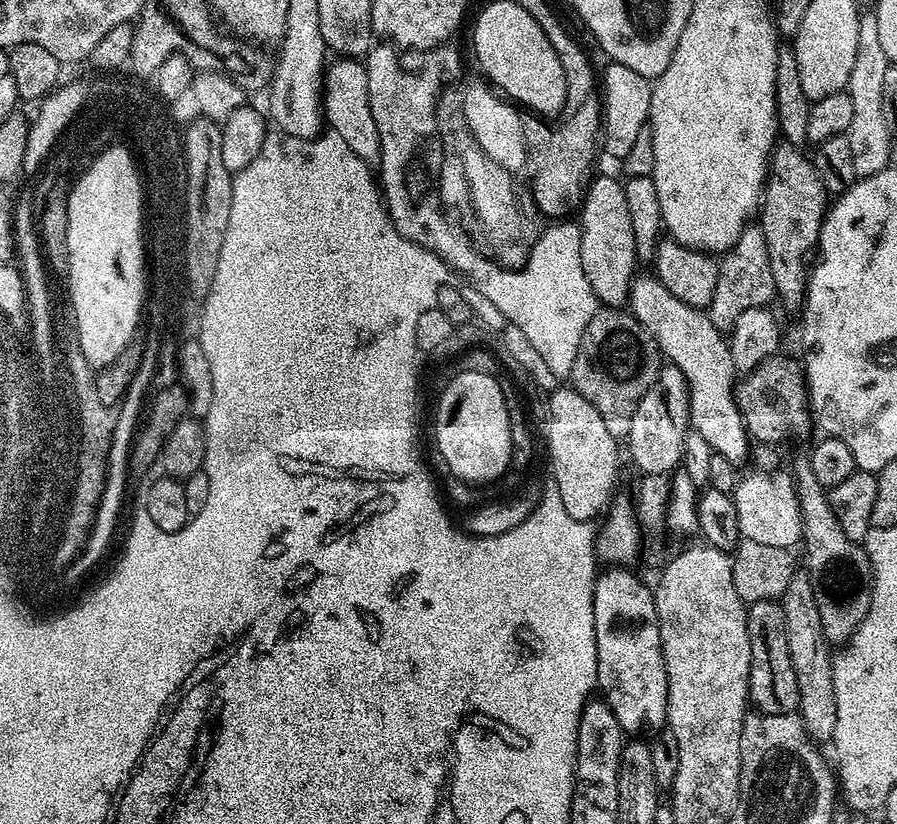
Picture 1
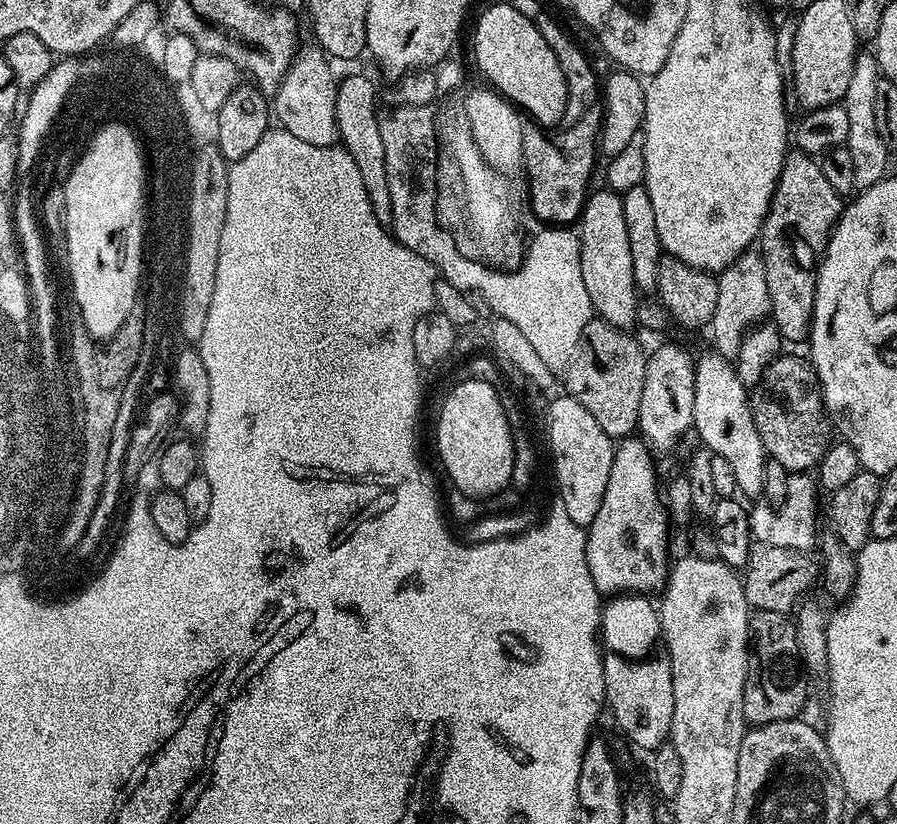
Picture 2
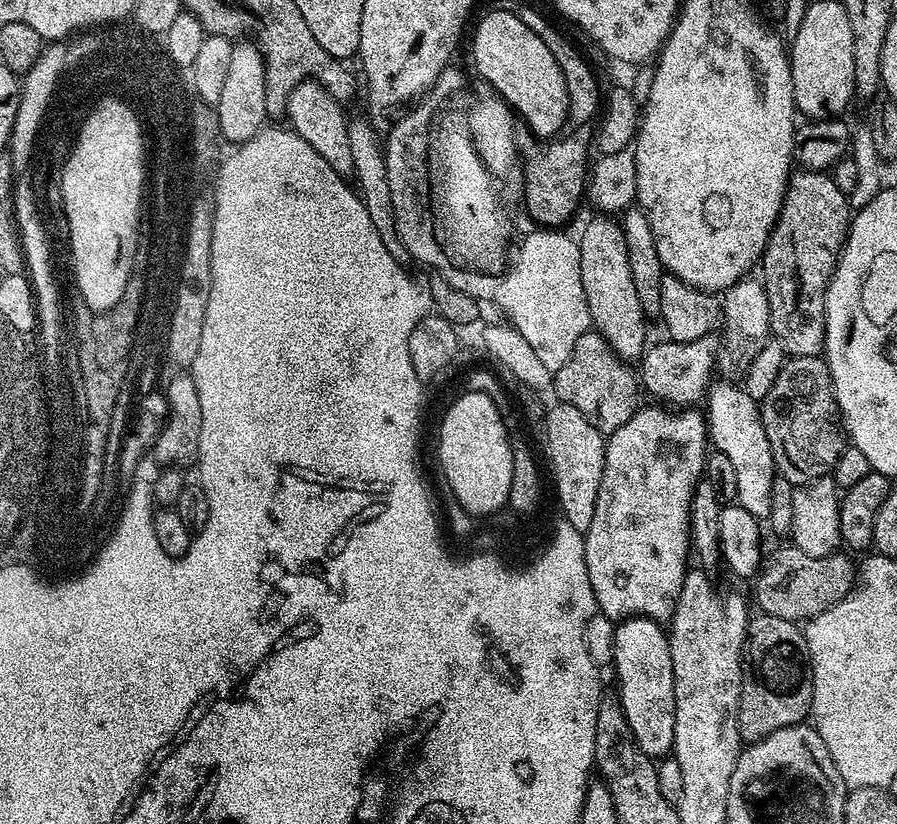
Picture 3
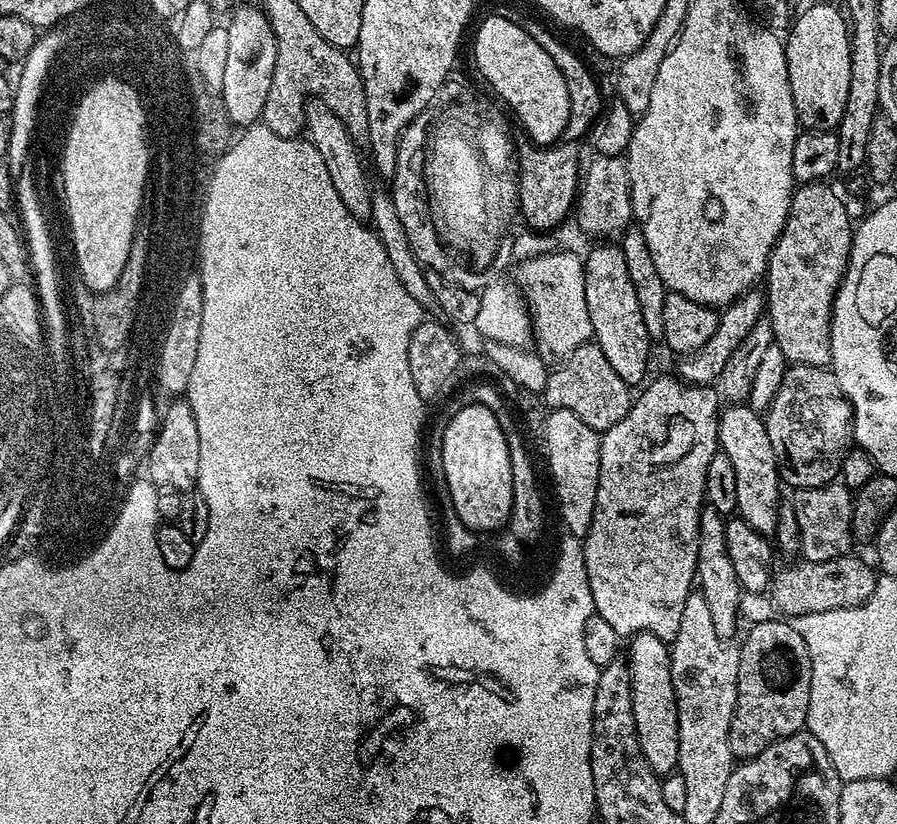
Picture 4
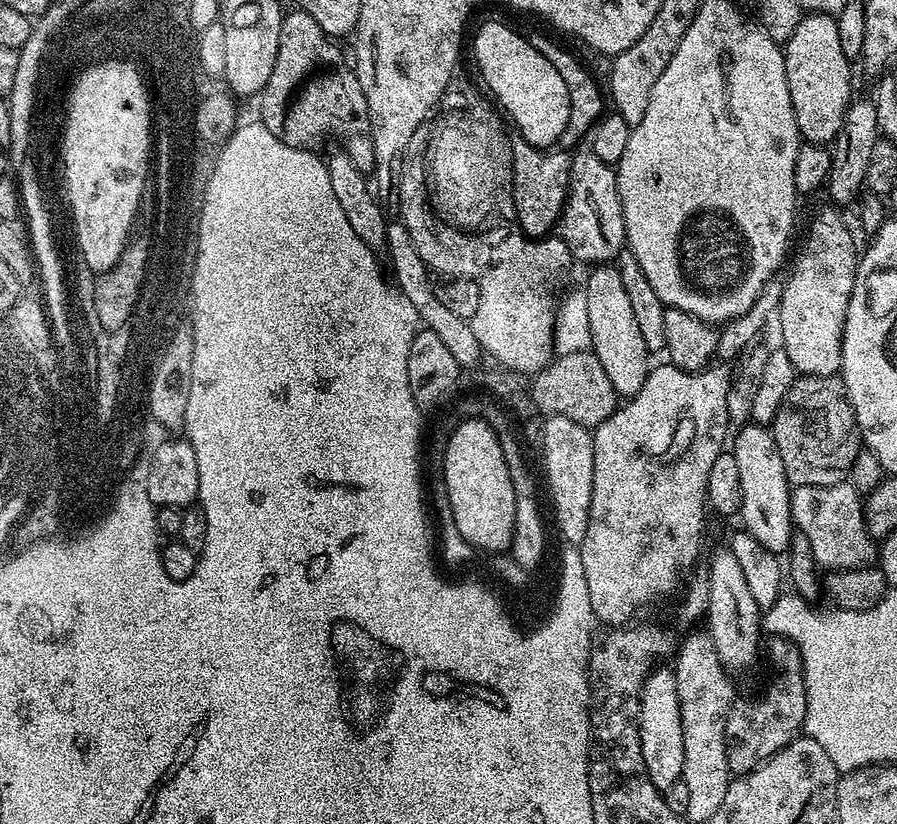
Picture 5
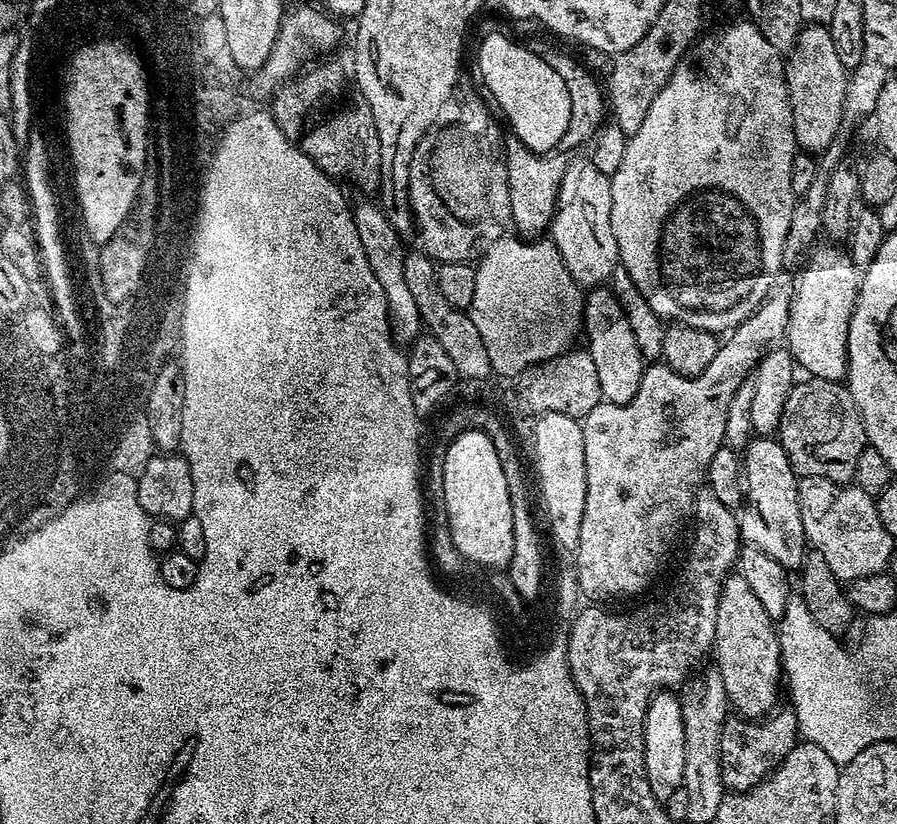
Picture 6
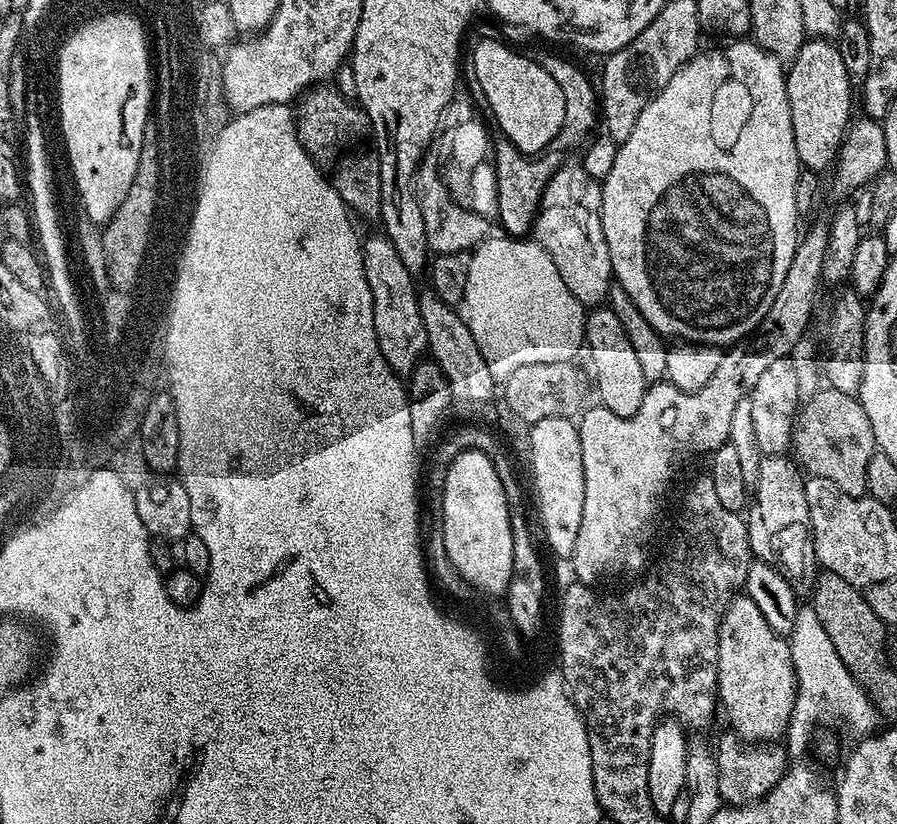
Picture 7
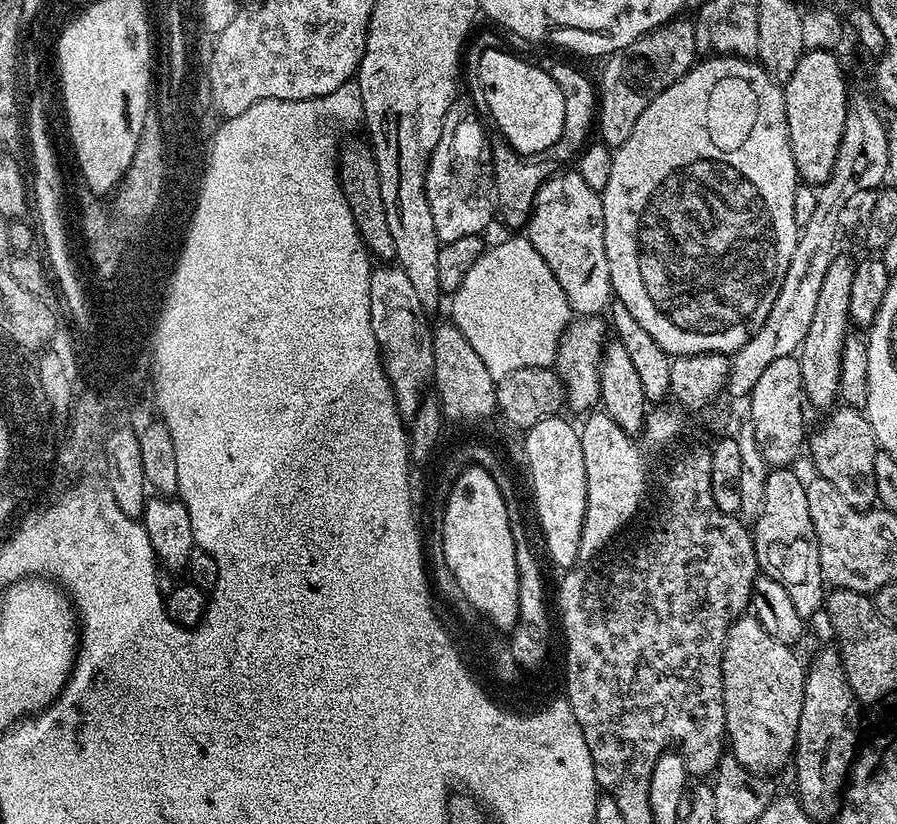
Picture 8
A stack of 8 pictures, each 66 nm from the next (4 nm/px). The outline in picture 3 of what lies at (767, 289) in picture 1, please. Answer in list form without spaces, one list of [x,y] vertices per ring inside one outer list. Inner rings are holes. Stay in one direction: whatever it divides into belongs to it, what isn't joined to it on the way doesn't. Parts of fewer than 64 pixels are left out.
[[[752,279],[739,280],[722,296],[722,331],[719,333],[720,349],[716,362],[719,375],[724,375],[721,377],[728,382],[743,381],[746,370],[750,370],[750,362],[754,362],[758,350],[762,350],[772,336],[770,302],[766,298],[766,290],[759,279]]]

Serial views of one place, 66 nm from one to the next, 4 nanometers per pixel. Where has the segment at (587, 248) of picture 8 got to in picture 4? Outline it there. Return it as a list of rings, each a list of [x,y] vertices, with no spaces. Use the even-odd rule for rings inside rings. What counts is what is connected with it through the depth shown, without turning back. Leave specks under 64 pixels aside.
[[[598,151],[582,164],[580,187],[574,205],[574,220],[592,236],[601,241],[612,242],[624,235],[633,223],[632,199],[630,198],[630,176],[628,162],[624,156],[611,156]]]

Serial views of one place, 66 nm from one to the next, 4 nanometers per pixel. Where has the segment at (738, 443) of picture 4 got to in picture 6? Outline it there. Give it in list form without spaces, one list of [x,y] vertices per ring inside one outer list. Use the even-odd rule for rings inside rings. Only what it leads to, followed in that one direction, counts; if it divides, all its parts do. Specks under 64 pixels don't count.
[[[779,439],[749,440],[742,456],[742,480],[746,491],[738,512],[741,541],[758,550],[766,550],[774,562],[782,562],[786,569],[799,569],[806,555],[802,513],[799,509],[800,481]]]

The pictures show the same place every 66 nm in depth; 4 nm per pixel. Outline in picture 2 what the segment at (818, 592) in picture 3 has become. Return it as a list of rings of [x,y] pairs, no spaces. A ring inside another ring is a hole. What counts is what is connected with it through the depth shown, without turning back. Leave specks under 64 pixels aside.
[[[753,543],[746,566],[742,569],[744,593],[749,609],[758,612],[791,613],[805,599],[804,591],[815,580],[817,583],[818,564],[815,559],[812,561],[810,557],[812,556],[803,551]]]

